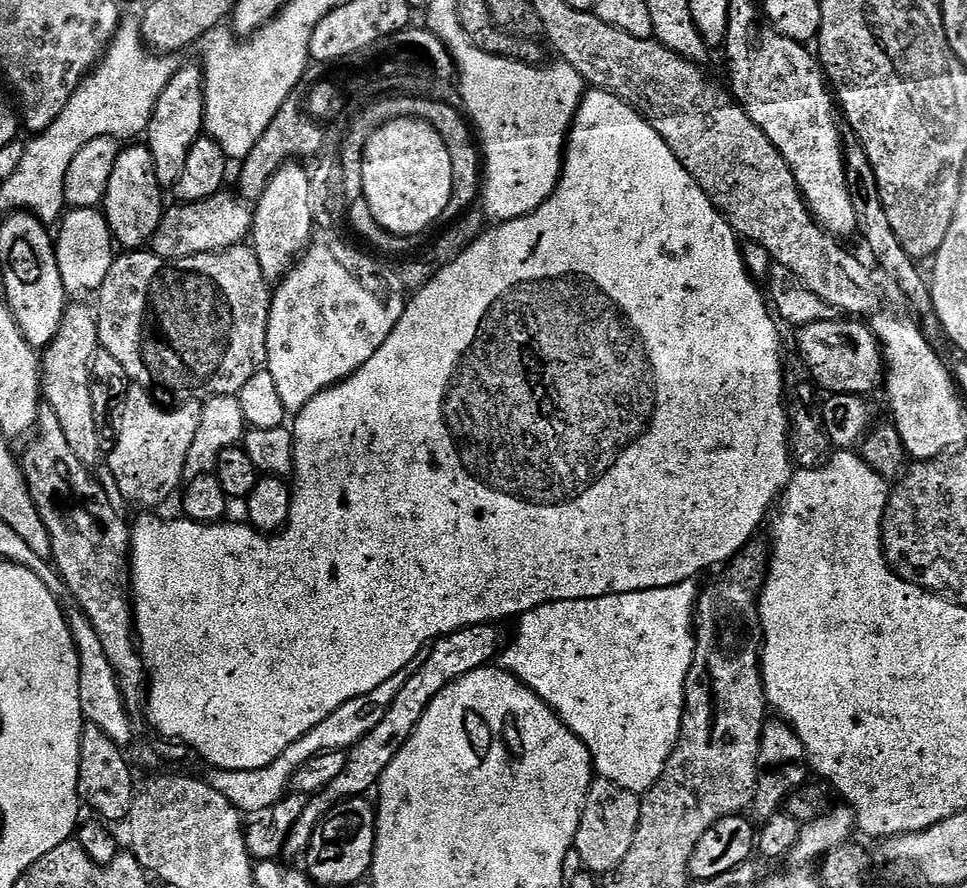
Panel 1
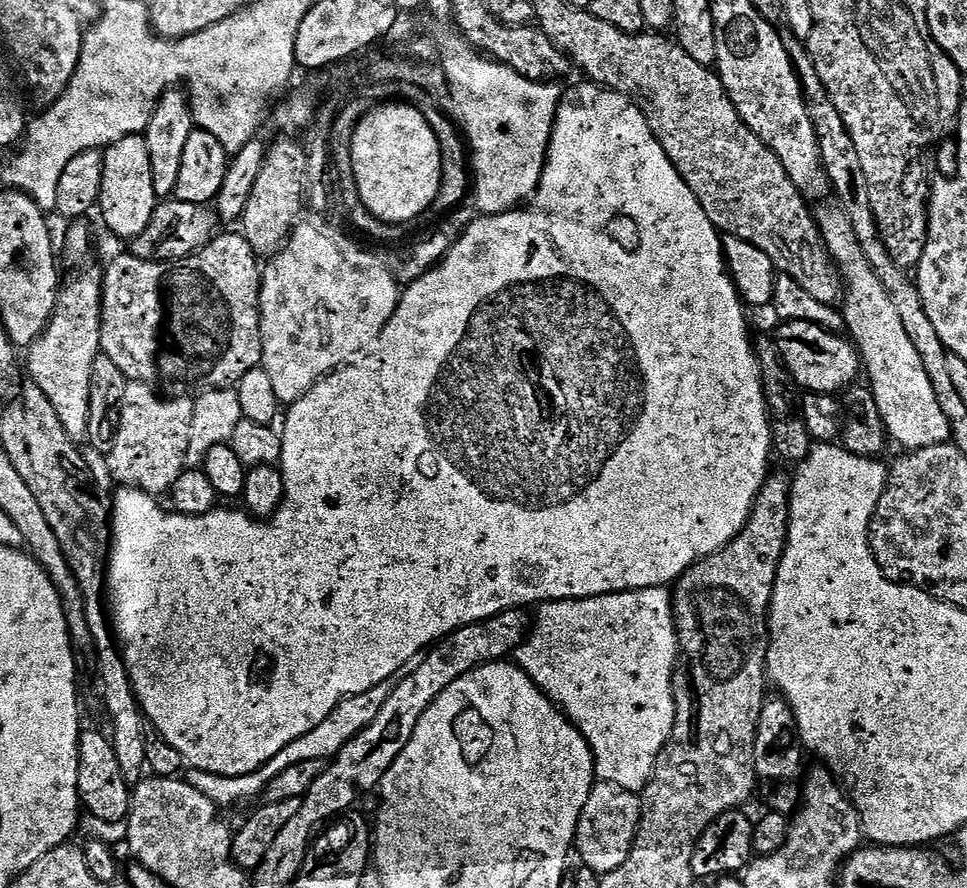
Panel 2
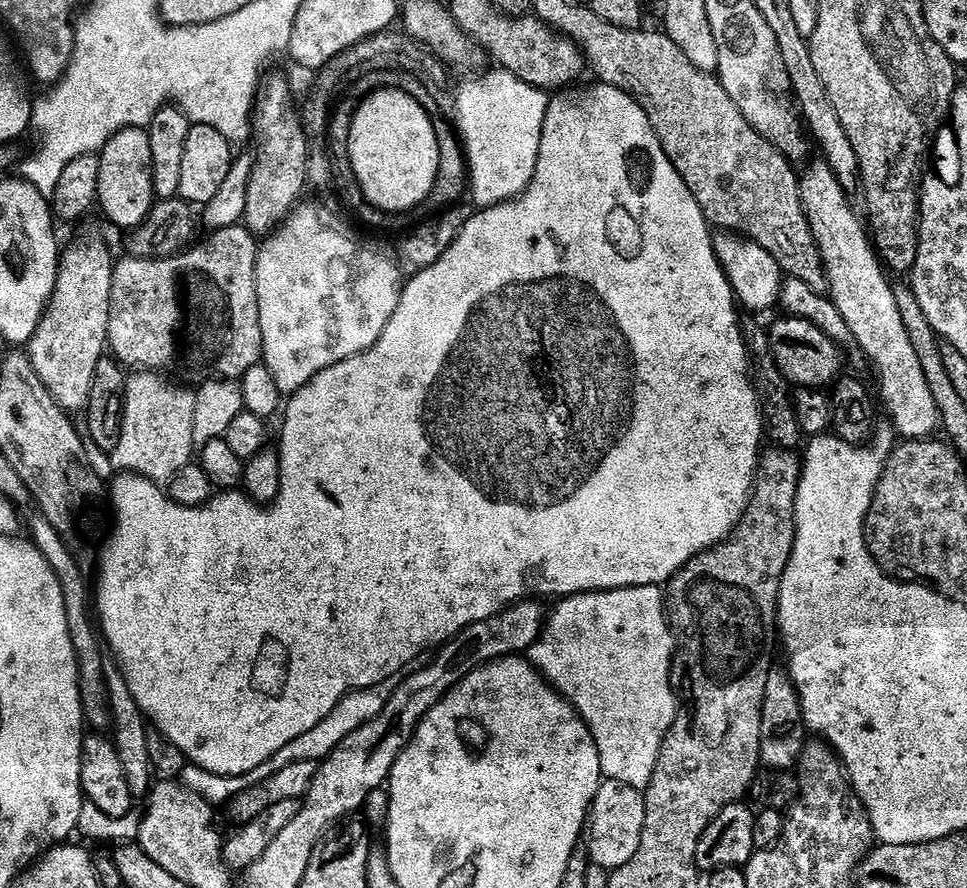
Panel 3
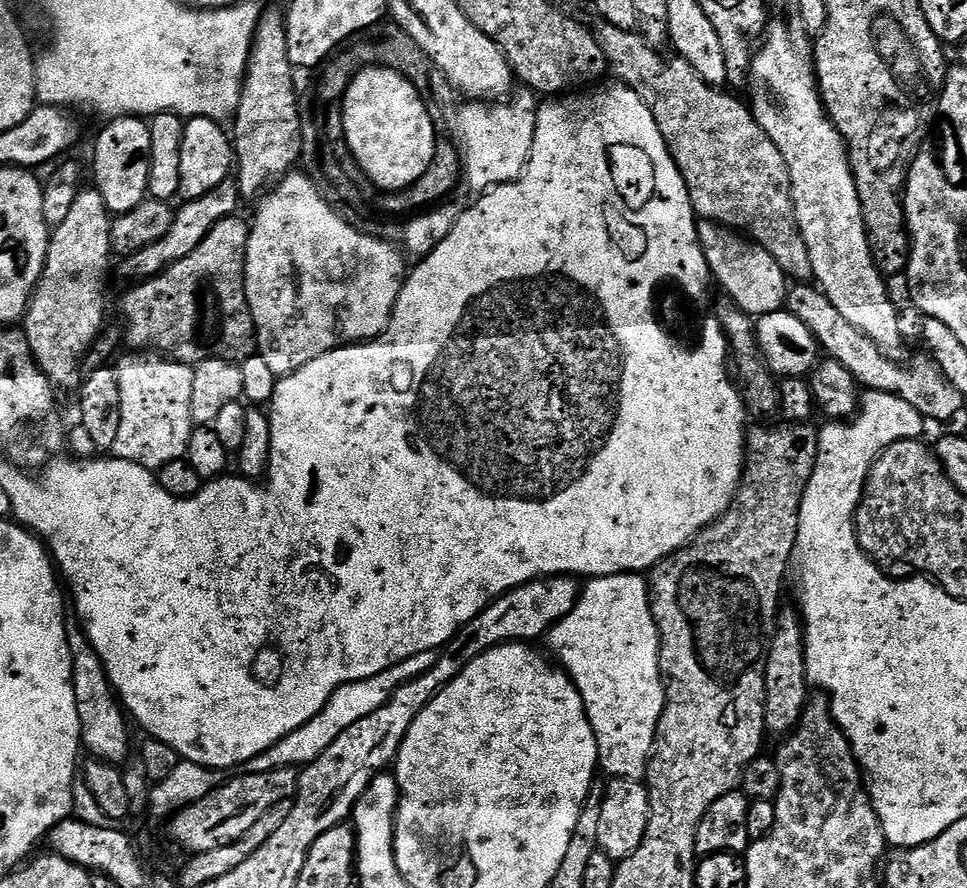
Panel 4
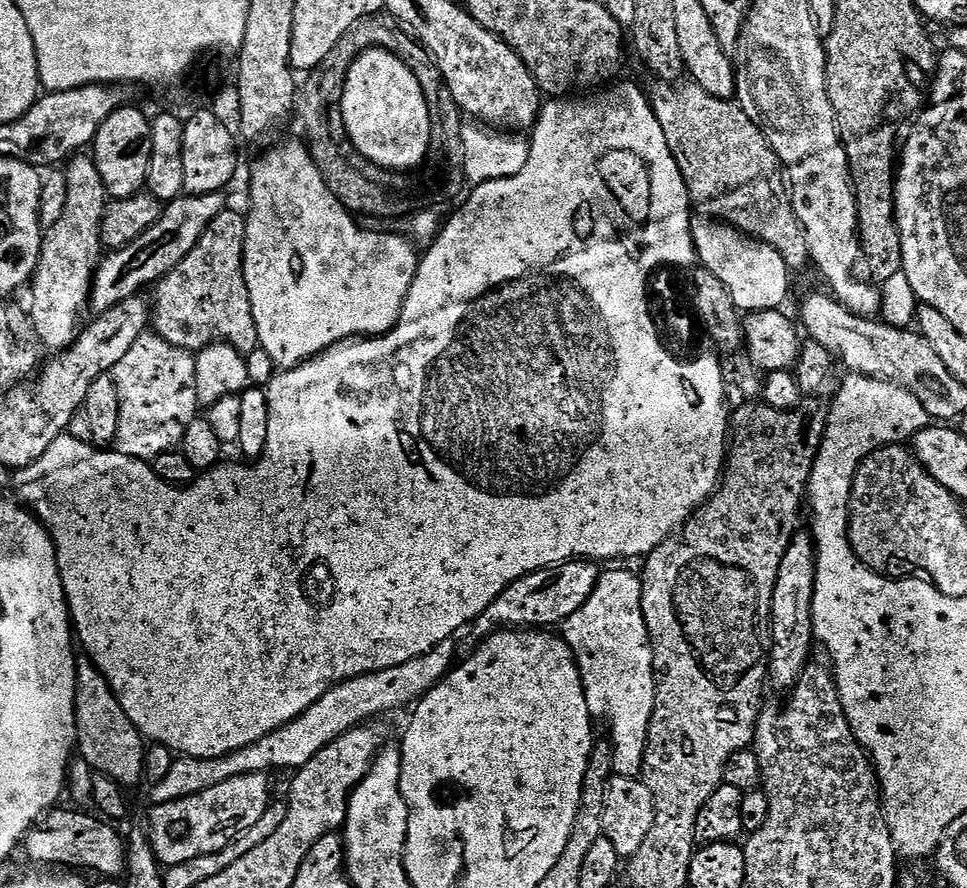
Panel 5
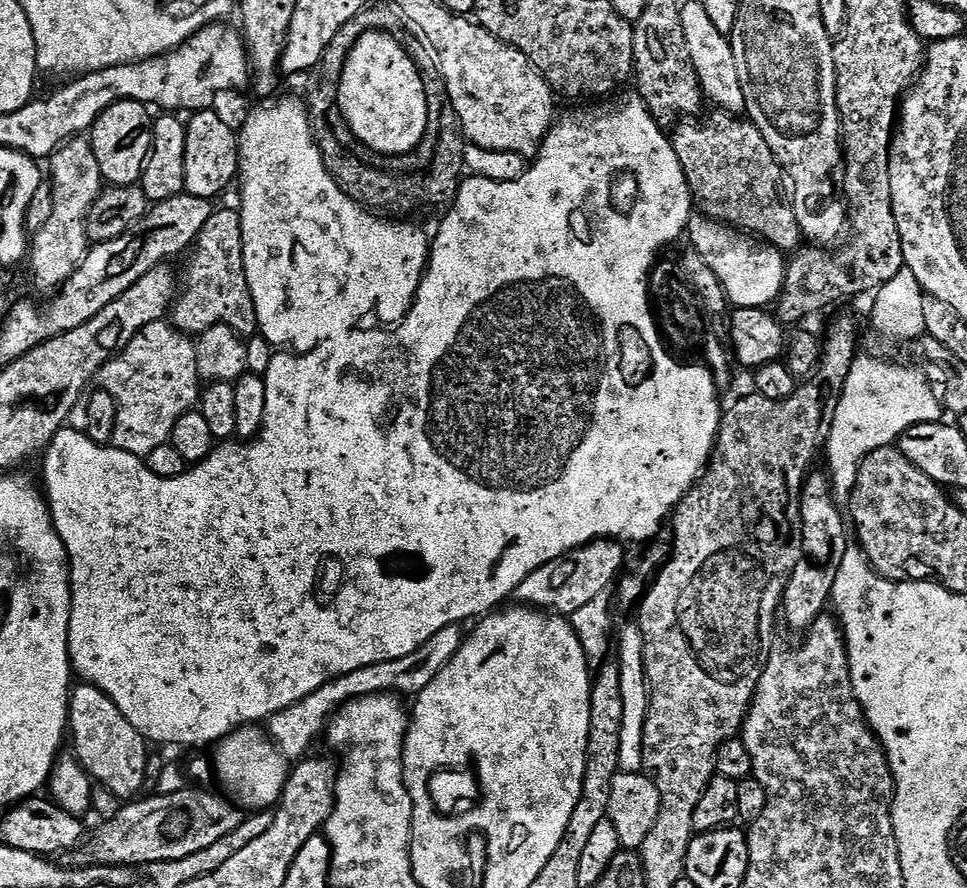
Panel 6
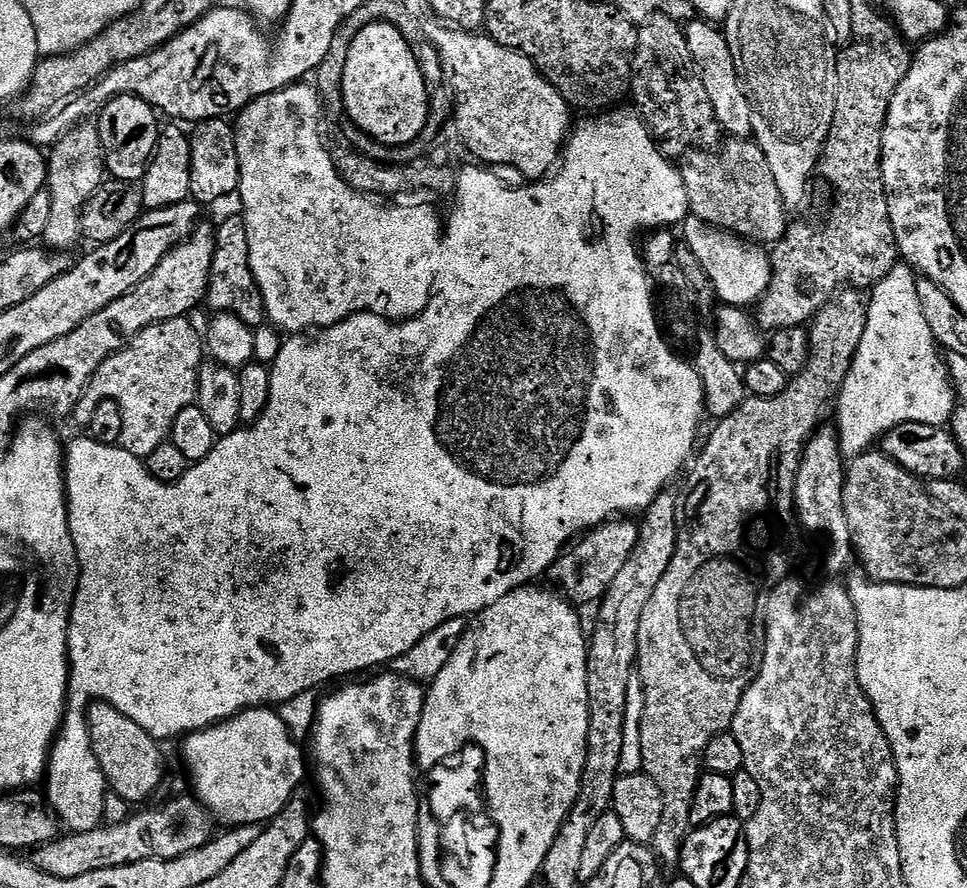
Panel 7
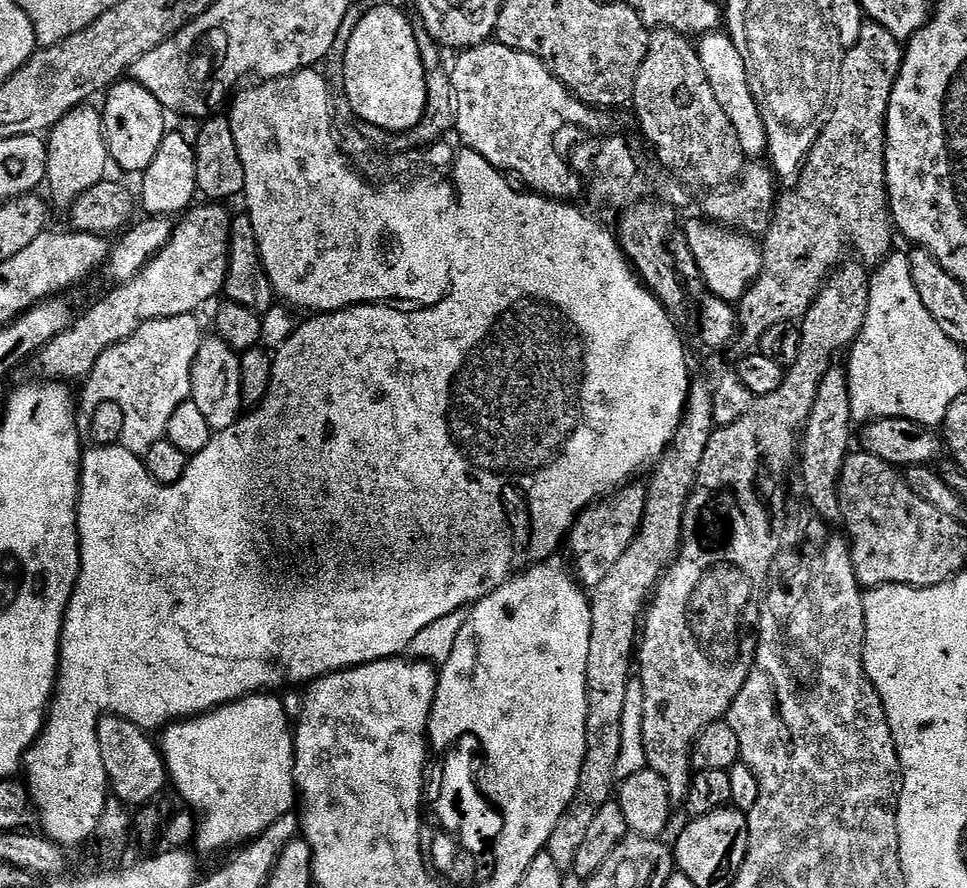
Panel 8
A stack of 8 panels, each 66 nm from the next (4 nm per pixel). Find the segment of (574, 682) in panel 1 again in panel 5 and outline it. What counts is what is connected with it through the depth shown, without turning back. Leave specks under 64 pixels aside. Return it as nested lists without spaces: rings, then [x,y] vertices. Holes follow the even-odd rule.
[[[616,568],[613,572],[601,571],[600,581],[594,586],[594,594],[562,625],[564,640],[572,648],[580,677],[584,683],[584,693],[588,709],[594,714],[608,711],[608,728],[616,732],[614,739],[614,768],[620,774],[636,774],[643,769],[644,751],[648,745],[650,718],[656,705],[656,675],[652,657],[652,640],[648,637],[646,618],[642,614],[641,577],[632,572]]]

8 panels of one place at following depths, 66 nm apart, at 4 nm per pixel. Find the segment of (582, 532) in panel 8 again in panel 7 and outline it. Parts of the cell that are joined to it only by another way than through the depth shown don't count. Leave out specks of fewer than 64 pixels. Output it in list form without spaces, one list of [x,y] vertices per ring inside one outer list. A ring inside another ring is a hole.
[[[613,518],[606,520],[604,523],[596,525],[595,528],[585,531],[561,555],[558,563],[548,569],[547,579],[557,580],[560,583],[559,591],[569,601],[575,602],[577,605],[592,603],[595,605],[603,600],[604,595],[608,593],[608,587],[622,571],[622,566],[626,566],[626,558],[630,558],[639,537],[640,526],[635,519]]]

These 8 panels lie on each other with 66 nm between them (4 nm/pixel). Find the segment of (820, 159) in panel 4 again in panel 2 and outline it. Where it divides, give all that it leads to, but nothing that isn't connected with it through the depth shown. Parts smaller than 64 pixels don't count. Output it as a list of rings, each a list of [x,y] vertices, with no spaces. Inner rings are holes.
[[[820,208],[817,212],[815,209],[814,219],[844,287],[842,311],[847,335],[858,345],[866,376],[868,372],[867,383],[889,437],[909,451],[947,443],[951,439],[947,416],[938,406],[930,377],[902,326],[890,294],[872,271],[868,252],[860,245],[851,218],[832,208]]]

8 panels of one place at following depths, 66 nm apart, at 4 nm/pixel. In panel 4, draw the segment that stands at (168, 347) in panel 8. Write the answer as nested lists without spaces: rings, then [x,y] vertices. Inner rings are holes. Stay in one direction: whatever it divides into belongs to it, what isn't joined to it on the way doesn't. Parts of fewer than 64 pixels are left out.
[[[132,354],[118,364],[118,390],[122,390],[122,422],[118,426],[118,442],[111,451],[115,459],[129,460],[149,470],[159,470],[170,462],[183,460],[188,455],[188,443],[194,431],[191,416],[194,371],[187,364],[165,358],[160,354]]]

